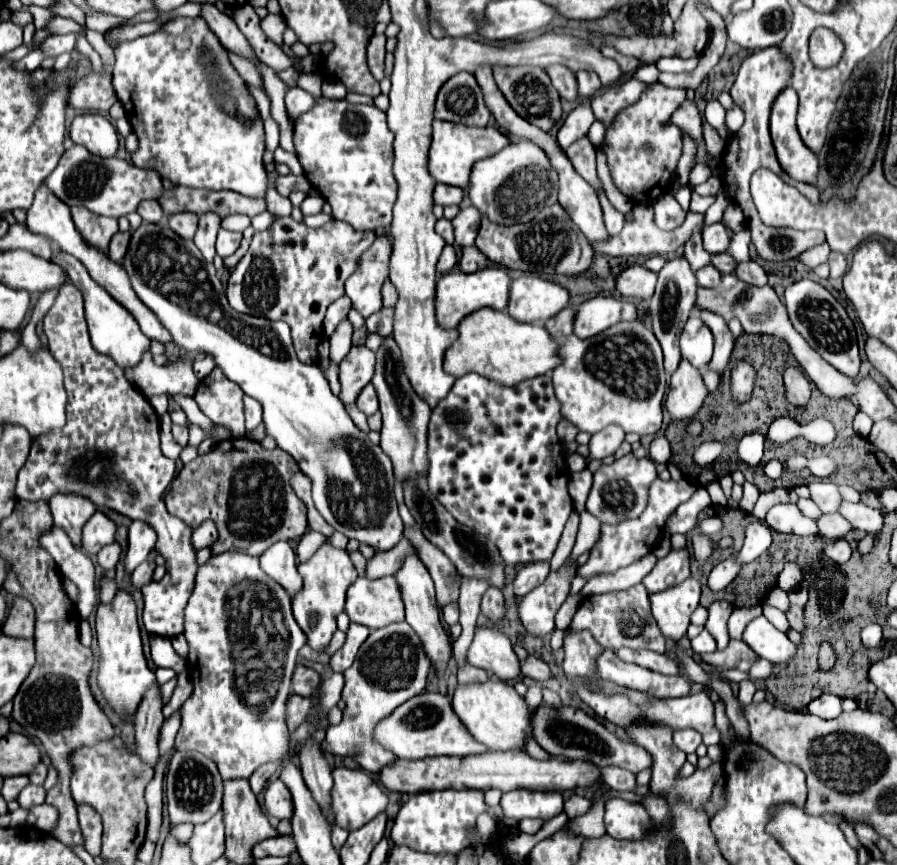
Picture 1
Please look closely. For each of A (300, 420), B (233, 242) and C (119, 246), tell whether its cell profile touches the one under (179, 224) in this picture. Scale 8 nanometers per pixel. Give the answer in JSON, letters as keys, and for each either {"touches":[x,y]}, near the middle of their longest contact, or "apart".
{"A":{"touches":[176,233]},"B":"apart","C":"apart"}

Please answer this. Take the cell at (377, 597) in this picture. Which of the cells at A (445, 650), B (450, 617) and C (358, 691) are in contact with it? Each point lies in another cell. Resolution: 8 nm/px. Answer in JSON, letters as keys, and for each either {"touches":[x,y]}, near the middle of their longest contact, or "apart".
{"A":{"touches":[401,596]},"B":"apart","C":{"touches":[387,625]}}

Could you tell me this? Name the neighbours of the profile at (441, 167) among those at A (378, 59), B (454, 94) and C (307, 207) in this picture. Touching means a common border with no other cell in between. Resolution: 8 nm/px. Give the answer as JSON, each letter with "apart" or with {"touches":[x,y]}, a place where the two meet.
{"A":"apart","B":{"touches":[460,123]},"C":"apart"}

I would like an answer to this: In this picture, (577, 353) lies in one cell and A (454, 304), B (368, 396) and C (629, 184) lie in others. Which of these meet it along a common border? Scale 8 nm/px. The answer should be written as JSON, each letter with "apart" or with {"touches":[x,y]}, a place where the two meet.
{"A":"apart","B":"apart","C":"apart"}

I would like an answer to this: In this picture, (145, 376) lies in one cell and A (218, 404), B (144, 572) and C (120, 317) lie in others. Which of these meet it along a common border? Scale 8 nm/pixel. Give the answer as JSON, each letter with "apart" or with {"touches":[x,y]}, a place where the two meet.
{"A":{"touches":[196,388]},"B":"apart","C":{"touches":[139,361]}}

